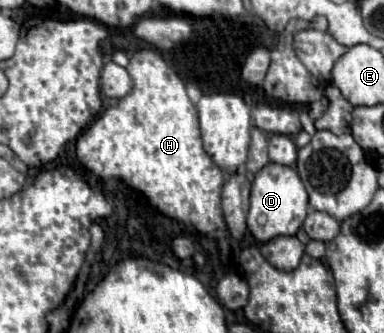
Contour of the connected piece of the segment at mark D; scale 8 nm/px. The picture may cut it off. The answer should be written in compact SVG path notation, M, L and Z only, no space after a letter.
M267 163L253 179L251 183L251 207L247 215L247 227L251 235L259 241L265 243L277 235L295 235L299 227L305 221L307 215L307 191L293 167L287 165L277 165L277 163Z

